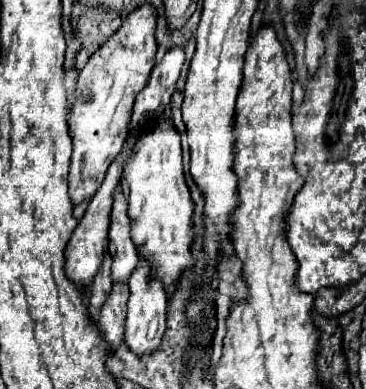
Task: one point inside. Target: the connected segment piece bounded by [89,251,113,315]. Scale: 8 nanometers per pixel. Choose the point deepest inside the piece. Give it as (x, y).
(102, 283)

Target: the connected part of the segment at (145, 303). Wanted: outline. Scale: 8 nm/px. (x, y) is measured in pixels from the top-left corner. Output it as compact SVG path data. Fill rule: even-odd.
M139 259L137 267L133 269L129 281L129 301L127 301L127 329L125 329L125 343L137 355L149 355L157 351L161 337L165 333L165 309L167 309L167 291L159 279L151 277L151 263L147 259Z

